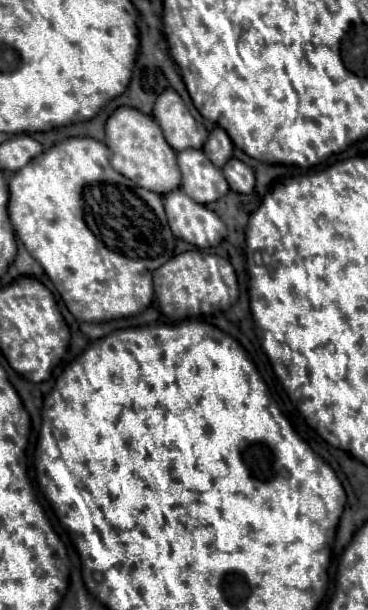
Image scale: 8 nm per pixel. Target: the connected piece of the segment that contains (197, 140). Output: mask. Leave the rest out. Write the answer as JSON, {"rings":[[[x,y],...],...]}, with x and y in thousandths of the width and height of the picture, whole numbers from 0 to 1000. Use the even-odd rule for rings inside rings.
{"rings":[[[446,148],[418,170],[418,197],[435,203],[451,233],[467,246],[543,246],[565,226],[554,203],[533,200],[495,161],[473,148]]]}

